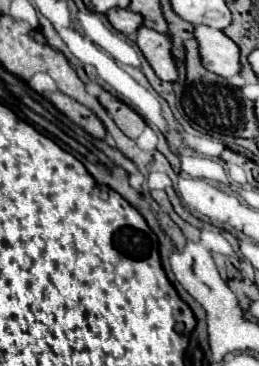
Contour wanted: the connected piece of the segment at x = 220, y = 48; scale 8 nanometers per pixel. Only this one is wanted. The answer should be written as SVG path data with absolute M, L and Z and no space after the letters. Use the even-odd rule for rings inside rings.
M196 26L196 40L200 44L200 56L204 68L224 78L240 76L240 48L222 30L210 26Z

